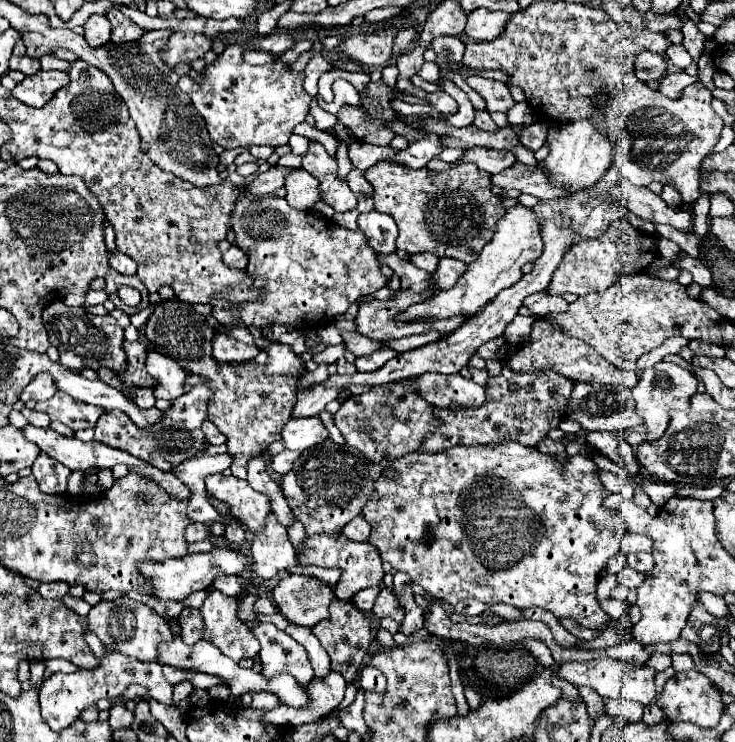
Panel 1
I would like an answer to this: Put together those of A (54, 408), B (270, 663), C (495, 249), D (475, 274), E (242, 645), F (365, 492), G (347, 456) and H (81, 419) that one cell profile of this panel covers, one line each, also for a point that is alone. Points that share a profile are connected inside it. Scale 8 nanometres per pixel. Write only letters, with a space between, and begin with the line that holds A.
A H
B
C D
E
F G

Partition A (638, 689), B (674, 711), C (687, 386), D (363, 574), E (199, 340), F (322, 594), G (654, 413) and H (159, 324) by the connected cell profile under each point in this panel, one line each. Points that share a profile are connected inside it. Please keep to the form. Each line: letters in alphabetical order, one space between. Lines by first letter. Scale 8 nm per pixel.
A
B
C G
D
E H
F

